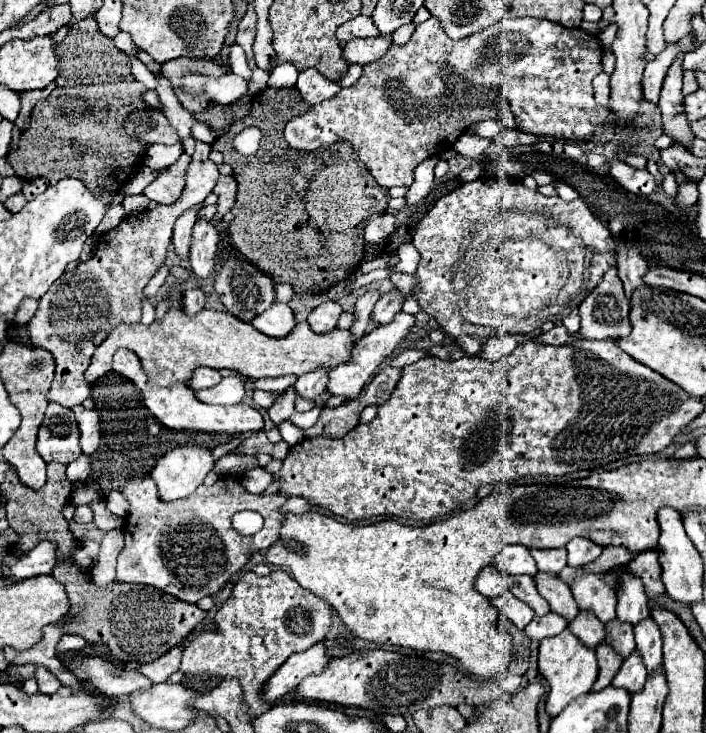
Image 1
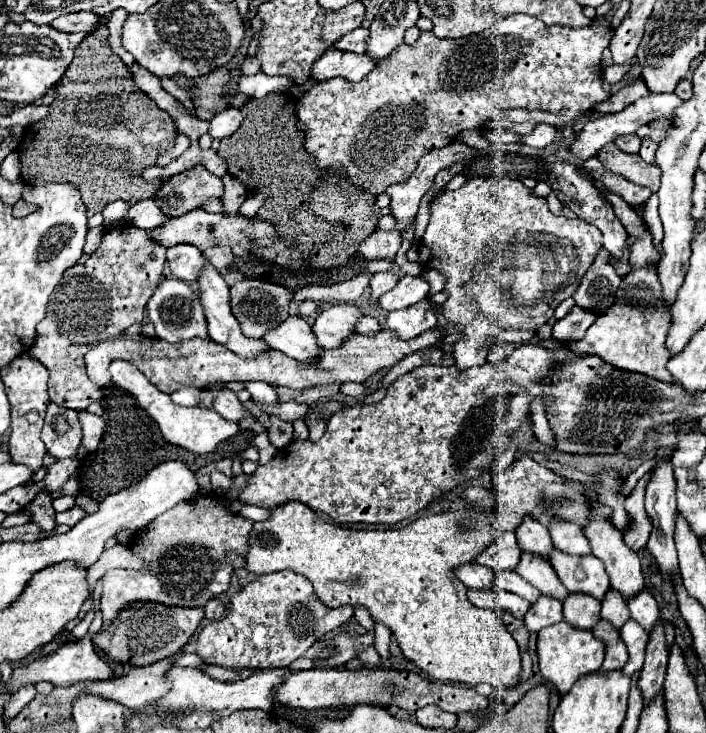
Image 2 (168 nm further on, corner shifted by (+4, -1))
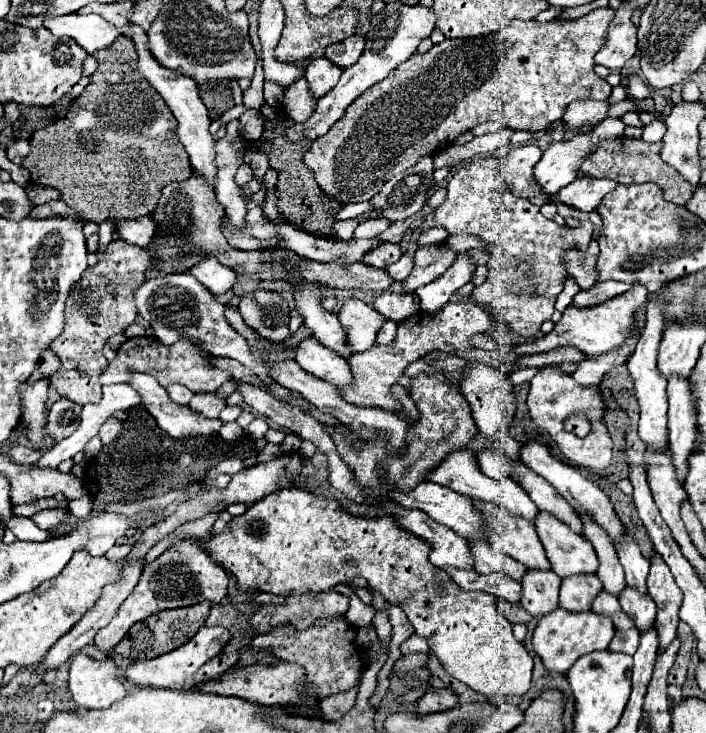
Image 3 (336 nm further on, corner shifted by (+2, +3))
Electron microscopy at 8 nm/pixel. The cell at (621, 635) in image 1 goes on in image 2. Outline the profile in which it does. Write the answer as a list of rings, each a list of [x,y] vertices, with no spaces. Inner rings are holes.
[[[612,588],[608,590],[608,594],[602,602],[602,620],[610,622],[616,630],[620,630],[620,626],[624,626],[624,622],[630,620],[630,612],[628,612],[624,598]]]

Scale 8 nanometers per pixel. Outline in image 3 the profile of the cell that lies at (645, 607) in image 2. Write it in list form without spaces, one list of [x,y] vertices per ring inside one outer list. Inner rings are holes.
[[[624,530],[622,538],[614,546],[616,546],[618,558],[622,562],[622,568],[624,568],[624,574],[626,574],[626,582],[630,586],[634,586],[636,590],[646,592],[646,576],[648,576],[650,562],[642,556],[638,544],[628,534],[628,530]]]

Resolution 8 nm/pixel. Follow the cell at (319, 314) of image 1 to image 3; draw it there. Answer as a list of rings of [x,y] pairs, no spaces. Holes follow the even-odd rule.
[[[346,300],[346,304],[338,312],[338,320],[346,328],[348,344],[354,352],[368,350],[374,344],[382,322],[386,322],[382,314],[378,314],[362,300]]]

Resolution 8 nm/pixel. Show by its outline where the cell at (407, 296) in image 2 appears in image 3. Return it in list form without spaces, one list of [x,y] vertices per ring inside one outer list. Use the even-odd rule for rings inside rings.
[[[446,242],[418,248],[414,270],[408,276],[408,280],[404,280],[402,284],[404,292],[414,292],[418,286],[436,280],[440,274],[444,274],[450,268],[454,260],[456,260],[456,252],[452,252]]]

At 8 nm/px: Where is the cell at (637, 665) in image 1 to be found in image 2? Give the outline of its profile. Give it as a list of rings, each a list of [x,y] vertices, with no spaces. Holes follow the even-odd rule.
[[[628,620],[622,630],[620,630],[620,636],[628,648],[628,662],[624,664],[622,672],[632,676],[636,674],[638,670],[642,670],[642,664],[644,664],[644,652],[646,652],[646,644],[648,644],[648,632],[638,626],[634,620]]]

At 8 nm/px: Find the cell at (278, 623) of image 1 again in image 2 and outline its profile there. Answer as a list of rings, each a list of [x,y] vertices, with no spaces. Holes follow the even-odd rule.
[[[282,570],[264,574],[262,578],[242,586],[230,596],[228,614],[206,624],[196,640],[194,652],[206,664],[228,670],[282,668],[300,658],[318,638],[338,630],[352,618],[352,606],[328,608],[312,590],[302,574]]]

